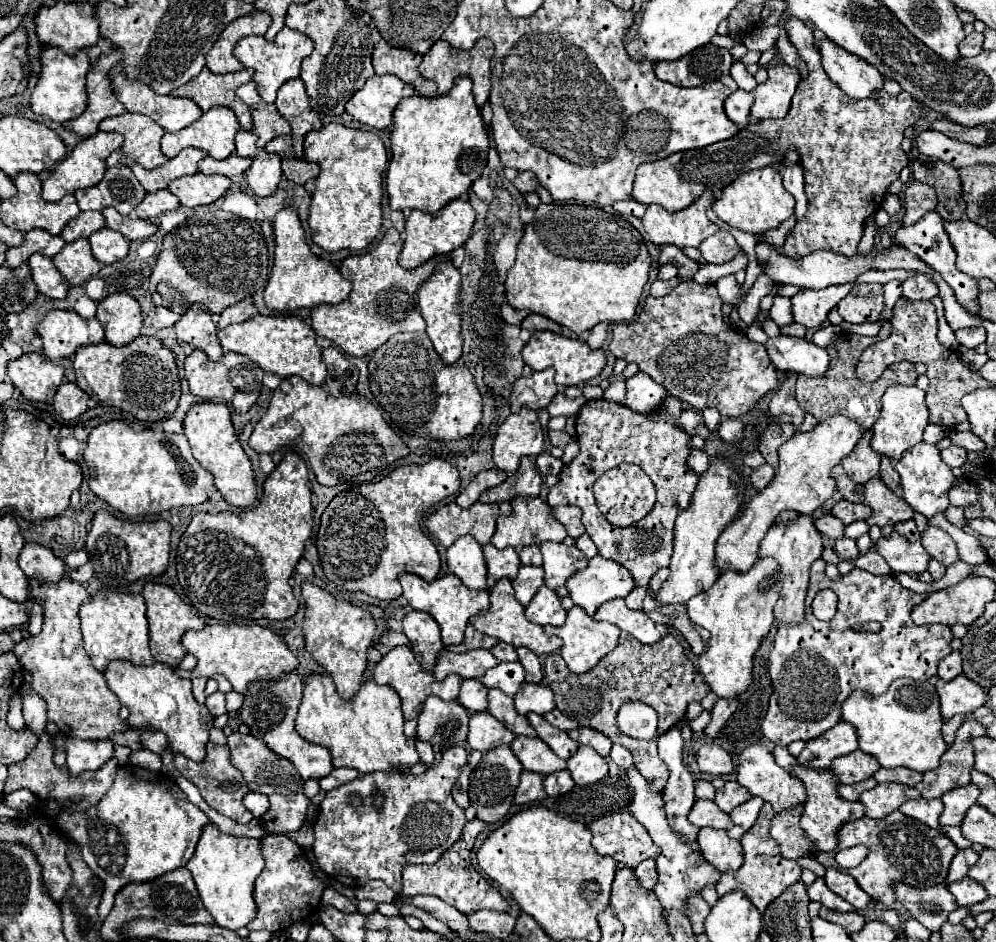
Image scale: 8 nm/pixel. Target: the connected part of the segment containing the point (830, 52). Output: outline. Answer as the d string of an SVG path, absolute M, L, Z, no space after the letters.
M827 38L821 40L819 52L827 76L849 98L865 100L883 88L885 76L877 68L873 68L873 64L857 58L855 54L849 54L847 50L841 50L841 46L837 46L835 42L829 42Z

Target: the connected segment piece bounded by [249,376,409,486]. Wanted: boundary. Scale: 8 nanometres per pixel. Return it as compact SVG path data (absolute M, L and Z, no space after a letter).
M301 376L285 378L273 392L263 418L249 438L255 452L275 452L281 446L297 446L307 456L319 484L363 484L385 474L391 464L409 454L401 436L383 420L381 412L363 396L333 398L323 386L313 386Z

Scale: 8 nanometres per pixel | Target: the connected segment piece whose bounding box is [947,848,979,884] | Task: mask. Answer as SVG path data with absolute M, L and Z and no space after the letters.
M971 848L959 850L959 852L955 854L955 858L953 858L951 866L949 866L947 884L951 884L951 882L957 882L957 880L965 878L965 876L967 876L967 870L969 870L969 866L973 866L973 864L977 862L977 858L979 858L979 854L977 854L977 852L973 852Z

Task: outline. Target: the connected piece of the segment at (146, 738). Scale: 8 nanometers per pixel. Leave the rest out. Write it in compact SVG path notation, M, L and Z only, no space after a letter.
M143 732L141 734L141 740L143 740L143 748L155 752L155 754L161 754L163 752L163 746L168 746L168 740L165 734L161 732Z

